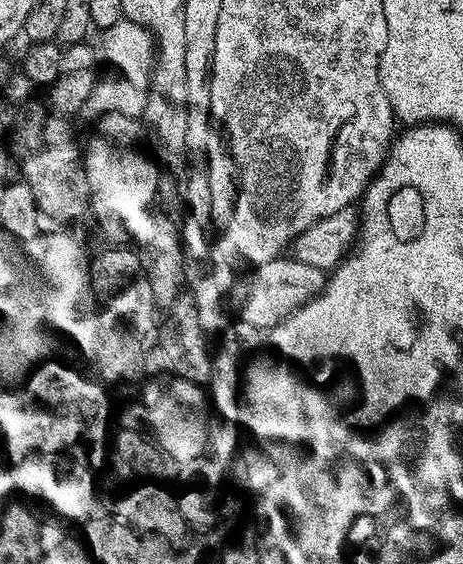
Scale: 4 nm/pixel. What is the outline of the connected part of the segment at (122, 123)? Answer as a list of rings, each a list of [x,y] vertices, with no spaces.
[[[103,115],[97,120],[94,136],[84,143],[84,174],[90,194],[89,214],[110,241],[122,241],[131,234],[136,221],[151,210],[158,193],[158,172],[155,160],[142,152],[138,144],[137,118],[128,115]]]

